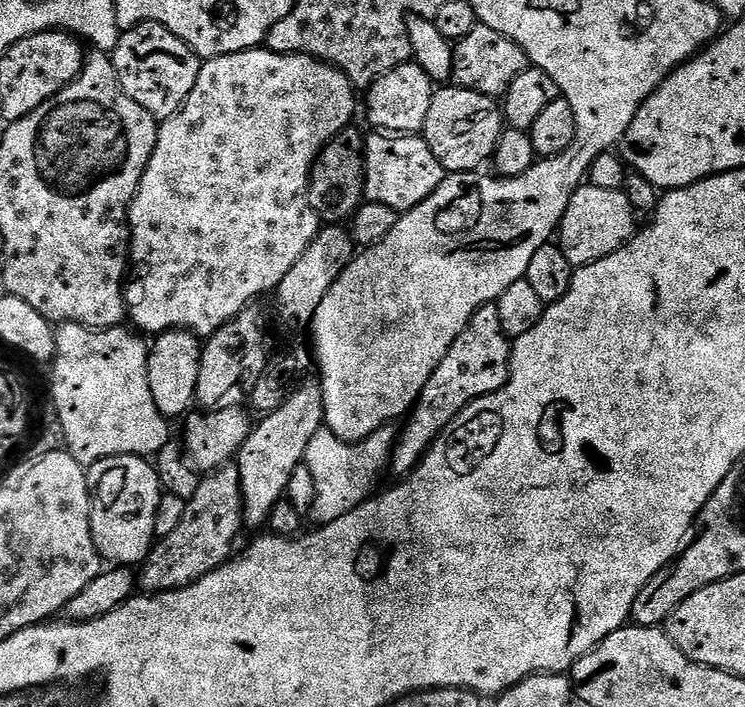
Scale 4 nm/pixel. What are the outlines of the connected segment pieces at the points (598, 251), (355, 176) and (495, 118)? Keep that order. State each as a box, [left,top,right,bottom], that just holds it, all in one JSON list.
[[558,183,638,270],[308,126,365,226],[422,86,505,173]]

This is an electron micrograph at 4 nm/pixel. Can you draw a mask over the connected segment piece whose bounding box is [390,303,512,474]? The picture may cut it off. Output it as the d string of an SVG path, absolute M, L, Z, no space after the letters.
M495 303L479 308L470 318L470 322L458 334L450 346L446 358L434 370L430 382L420 391L408 425L399 433L396 446L392 450L391 471L415 473L422 457L436 443L444 429L451 425L459 412L467 404L473 404L478 398L488 396L508 387L508 377L512 374L512 344L502 330L502 318L498 318Z

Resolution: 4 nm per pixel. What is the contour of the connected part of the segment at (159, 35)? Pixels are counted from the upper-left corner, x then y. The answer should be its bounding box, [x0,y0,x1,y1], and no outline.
[110,24,202,122]

